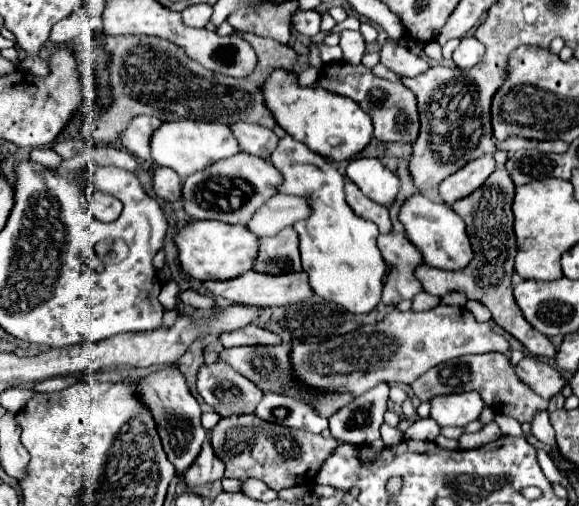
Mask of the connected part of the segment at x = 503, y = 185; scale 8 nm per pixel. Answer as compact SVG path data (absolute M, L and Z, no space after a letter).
M495 169L495 173L485 181L485 187L479 187L473 195L453 203L451 205L453 211L467 225L467 235L469 235L471 249L473 249L471 263L467 267L463 267L461 271L443 271L443 269L433 269L433 267L421 263L415 269L415 277L421 281L423 289L431 295L443 297L449 291L459 291L459 293L465 293L467 299L483 303L491 311L493 321L501 329L511 333L515 339L519 339L531 355L555 357L557 351L555 351L553 343L549 341L549 337L535 331L525 321L525 317L513 297L511 275L513 275L513 259L517 253L515 235L513 235L513 213L511 213L513 191L515 191L515 185L509 179L509 175L505 175L505 171L501 171L501 169Z

